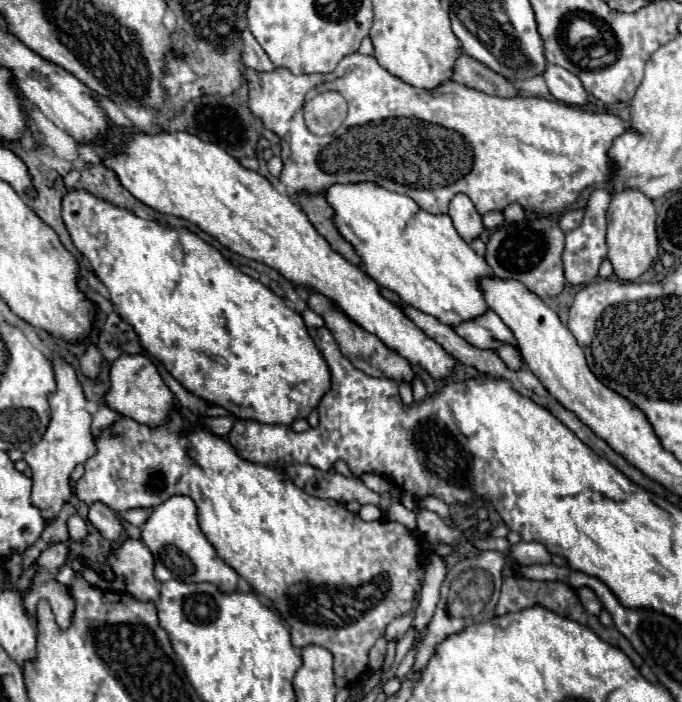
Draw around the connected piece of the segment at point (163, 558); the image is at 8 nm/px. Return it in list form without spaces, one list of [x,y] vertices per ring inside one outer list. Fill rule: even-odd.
[[[172,496],[164,504],[152,510],[148,522],[142,526],[142,542],[154,556],[154,576],[160,582],[210,582],[216,584],[222,594],[238,590],[238,574],[218,558],[214,546],[202,534],[196,520],[196,504],[188,496]]]

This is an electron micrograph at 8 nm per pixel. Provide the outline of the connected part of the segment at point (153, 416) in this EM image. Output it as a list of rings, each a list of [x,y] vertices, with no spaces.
[[[120,354],[110,364],[108,376],[110,376],[110,390],[104,394],[104,406],[122,416],[130,416],[132,420],[146,426],[160,426],[168,420],[168,414],[174,408],[174,396],[162,382],[158,368],[146,356]]]

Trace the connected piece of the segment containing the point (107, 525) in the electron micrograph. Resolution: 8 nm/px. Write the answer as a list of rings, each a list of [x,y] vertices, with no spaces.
[[[96,502],[96,504],[90,506],[88,520],[106,540],[116,542],[122,536],[122,532],[124,532],[122,518],[114,510],[110,510],[106,504],[102,504],[102,502]]]

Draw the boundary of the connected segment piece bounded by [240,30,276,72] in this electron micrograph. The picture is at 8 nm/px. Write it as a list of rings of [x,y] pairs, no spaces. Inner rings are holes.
[[[248,30],[242,32],[240,40],[242,40],[242,62],[248,68],[258,70],[258,72],[270,72],[270,68],[276,68]]]

